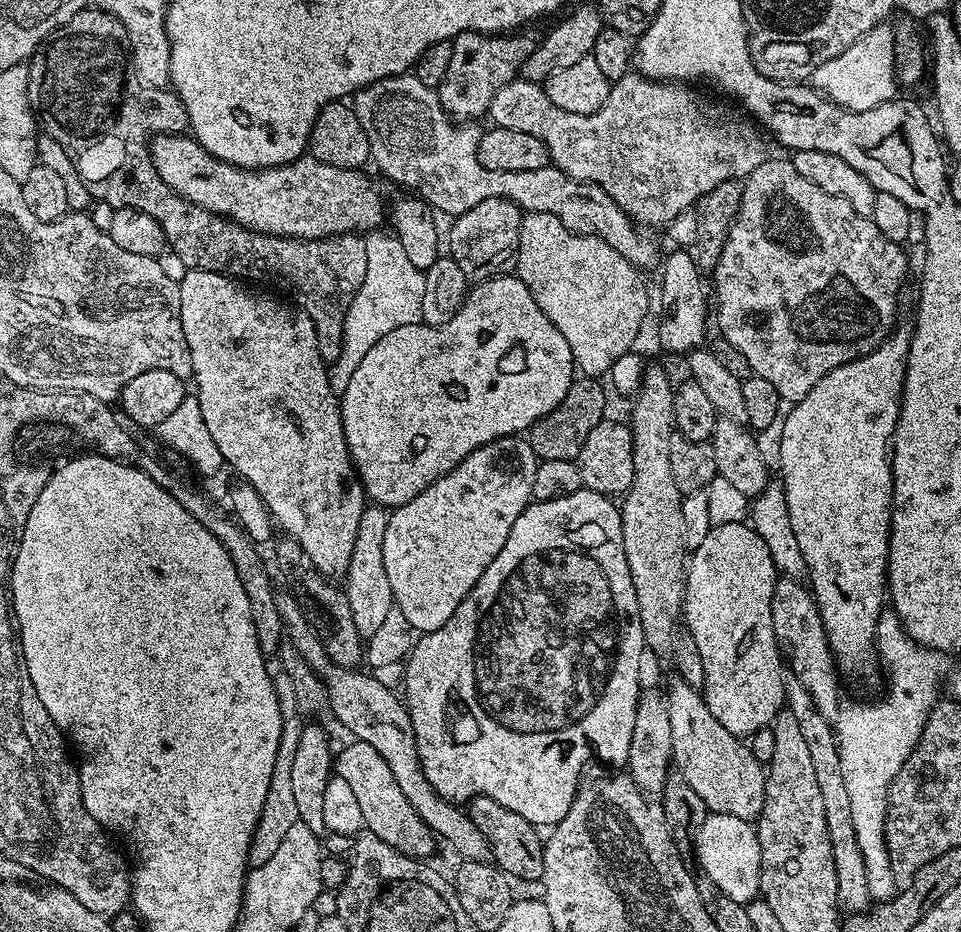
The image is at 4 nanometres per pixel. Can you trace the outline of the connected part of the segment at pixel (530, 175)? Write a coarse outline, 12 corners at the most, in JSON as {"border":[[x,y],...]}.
{"border":[[415,74],[351,106],[374,164],[455,218],[486,198],[554,214],[638,270],[662,252],[597,184],[495,172],[481,125]]}

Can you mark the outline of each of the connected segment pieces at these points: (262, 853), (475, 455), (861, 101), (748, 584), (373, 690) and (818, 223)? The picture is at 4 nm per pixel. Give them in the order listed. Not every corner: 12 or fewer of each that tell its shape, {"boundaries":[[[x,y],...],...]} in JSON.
{"boundaries":[[[273,675],[283,728],[270,788],[248,848],[270,862],[299,816],[290,770],[304,720],[292,681]],[[523,435],[478,446],[382,542],[395,607],[438,630],[532,500]],[[887,23],[811,87],[851,112],[897,99],[896,41]],[[744,522],[686,564],[702,695],[751,737],[786,704],[777,579]],[[294,595],[287,639],[322,677],[327,707],[386,760],[410,806],[461,861],[487,861],[463,807],[425,782],[403,699],[331,663]],[[765,158],[714,273],[780,399],[897,327],[909,253]]]}

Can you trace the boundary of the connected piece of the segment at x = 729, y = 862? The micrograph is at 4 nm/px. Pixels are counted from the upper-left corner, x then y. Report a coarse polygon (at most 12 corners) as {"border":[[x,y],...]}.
{"border":[[709,813],[694,845],[701,873],[731,901],[759,895],[755,827]]}

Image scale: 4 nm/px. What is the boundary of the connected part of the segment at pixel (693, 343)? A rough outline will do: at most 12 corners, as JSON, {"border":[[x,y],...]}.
{"border":[[691,251],[663,257],[660,344],[706,340],[710,296]]}

